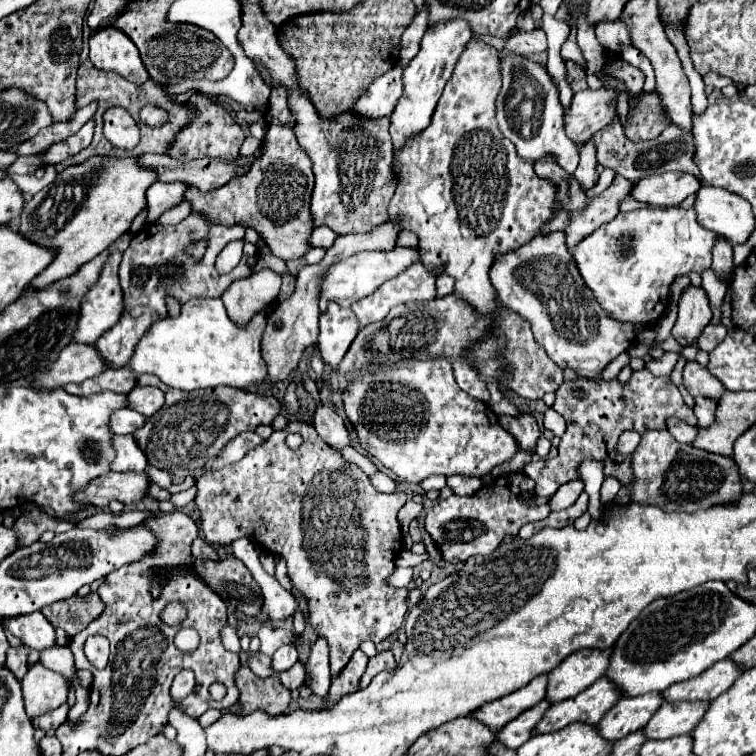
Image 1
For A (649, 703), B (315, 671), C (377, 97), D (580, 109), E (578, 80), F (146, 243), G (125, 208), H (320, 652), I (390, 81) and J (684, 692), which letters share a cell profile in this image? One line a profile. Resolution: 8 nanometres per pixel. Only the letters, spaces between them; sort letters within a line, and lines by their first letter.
A
B H
C I
D
E
F
G
J

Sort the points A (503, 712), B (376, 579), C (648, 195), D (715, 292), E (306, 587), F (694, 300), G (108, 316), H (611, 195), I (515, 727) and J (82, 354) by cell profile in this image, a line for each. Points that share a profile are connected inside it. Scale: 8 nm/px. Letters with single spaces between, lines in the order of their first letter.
A
B E
C
D
F
G
H
I
J

